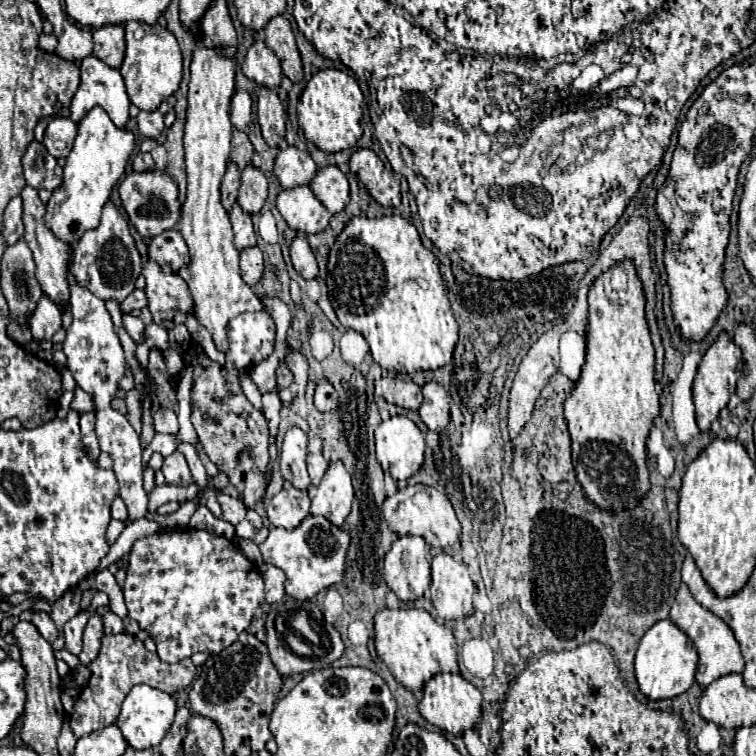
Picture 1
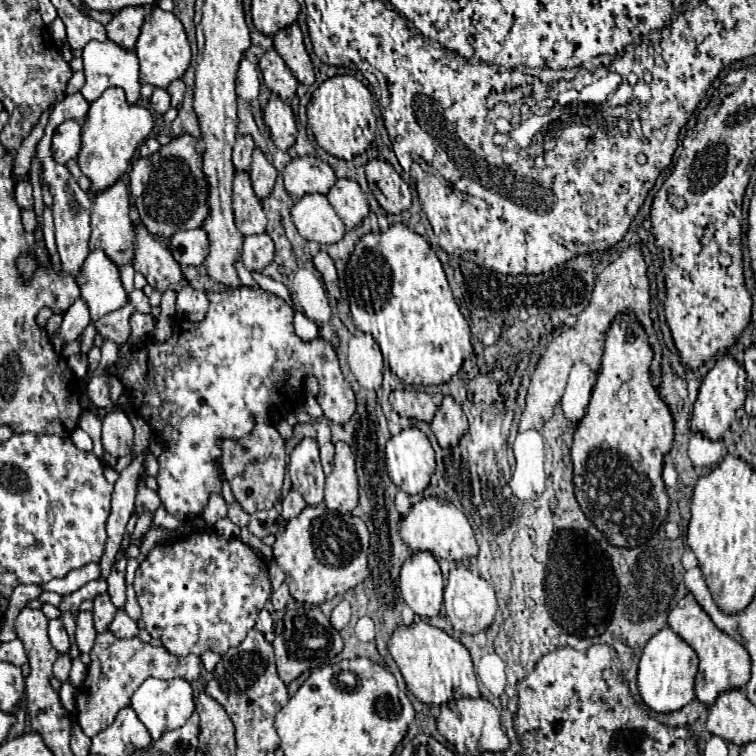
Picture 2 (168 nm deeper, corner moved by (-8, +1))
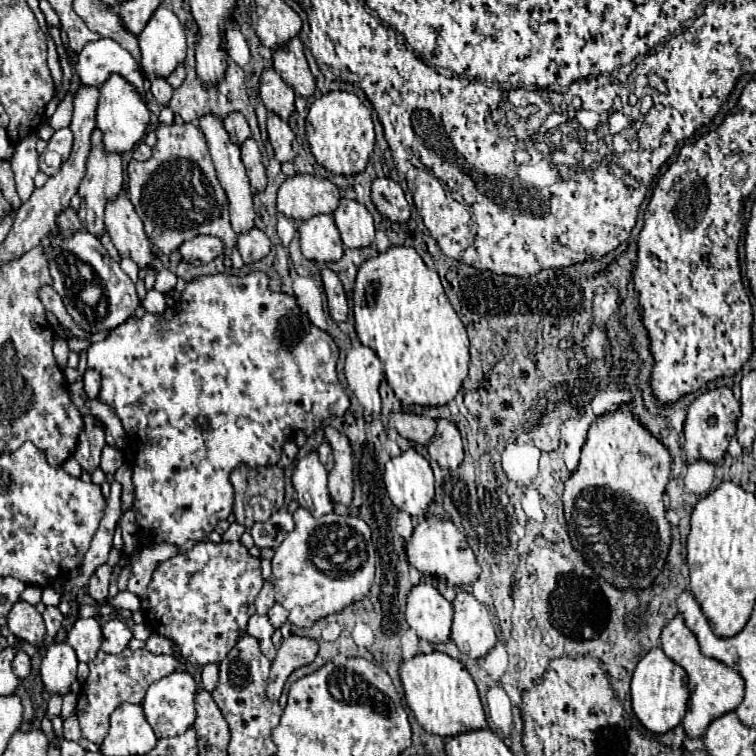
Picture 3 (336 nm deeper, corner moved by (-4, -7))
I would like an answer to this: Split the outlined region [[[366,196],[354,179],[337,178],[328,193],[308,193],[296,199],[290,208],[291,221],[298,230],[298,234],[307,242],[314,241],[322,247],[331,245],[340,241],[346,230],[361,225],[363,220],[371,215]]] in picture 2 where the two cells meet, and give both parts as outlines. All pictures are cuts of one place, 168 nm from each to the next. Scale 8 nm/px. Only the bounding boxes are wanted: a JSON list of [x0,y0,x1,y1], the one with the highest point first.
[[325,178,371,230],[290,193,347,247]]

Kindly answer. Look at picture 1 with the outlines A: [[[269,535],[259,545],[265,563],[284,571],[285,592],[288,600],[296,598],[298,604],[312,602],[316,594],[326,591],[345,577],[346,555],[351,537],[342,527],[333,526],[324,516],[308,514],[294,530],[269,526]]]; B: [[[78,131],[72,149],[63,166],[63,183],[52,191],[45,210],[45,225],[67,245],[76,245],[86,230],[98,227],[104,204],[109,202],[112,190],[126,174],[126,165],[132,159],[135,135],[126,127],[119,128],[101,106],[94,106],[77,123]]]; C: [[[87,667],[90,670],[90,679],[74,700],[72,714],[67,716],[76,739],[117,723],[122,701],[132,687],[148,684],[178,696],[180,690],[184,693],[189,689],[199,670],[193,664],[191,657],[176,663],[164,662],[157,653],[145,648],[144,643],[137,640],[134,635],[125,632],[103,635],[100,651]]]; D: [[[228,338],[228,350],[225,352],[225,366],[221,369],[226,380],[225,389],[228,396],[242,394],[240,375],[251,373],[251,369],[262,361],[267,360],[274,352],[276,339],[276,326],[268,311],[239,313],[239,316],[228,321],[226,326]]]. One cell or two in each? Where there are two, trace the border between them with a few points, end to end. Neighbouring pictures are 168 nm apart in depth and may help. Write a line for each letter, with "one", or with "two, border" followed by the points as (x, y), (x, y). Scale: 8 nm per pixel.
A: one
B: one
C: one
D: one

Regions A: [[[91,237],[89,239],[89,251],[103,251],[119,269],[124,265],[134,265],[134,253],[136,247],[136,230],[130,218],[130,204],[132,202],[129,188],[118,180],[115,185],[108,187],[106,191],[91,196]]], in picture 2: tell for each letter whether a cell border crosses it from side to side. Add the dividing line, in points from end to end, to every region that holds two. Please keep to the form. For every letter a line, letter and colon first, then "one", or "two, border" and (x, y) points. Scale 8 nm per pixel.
A: one

